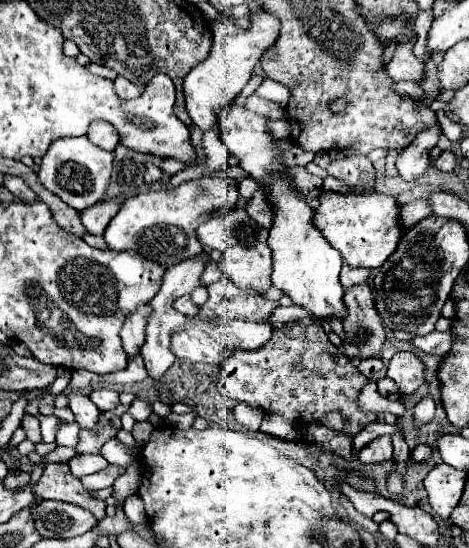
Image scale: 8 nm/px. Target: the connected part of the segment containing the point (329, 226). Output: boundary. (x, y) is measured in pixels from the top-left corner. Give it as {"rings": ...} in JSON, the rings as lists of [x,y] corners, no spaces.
{"rings":[[[325,192],[321,196],[321,204],[315,210],[315,226],[323,232],[323,236],[337,248],[343,260],[353,266],[365,268],[379,268],[397,248],[399,240],[403,238],[403,224],[399,220],[401,208],[387,194],[339,194],[339,192]]]}

